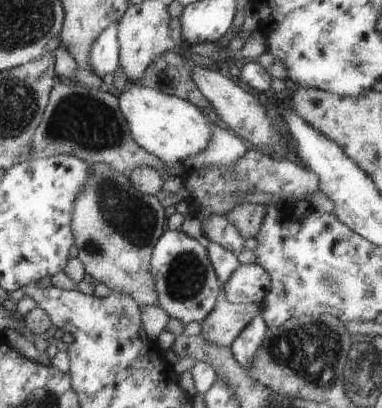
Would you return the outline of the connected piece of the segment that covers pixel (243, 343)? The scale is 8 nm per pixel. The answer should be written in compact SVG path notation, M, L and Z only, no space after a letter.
M261 315L256 316L245 326L245 330L231 342L231 352L235 360L242 367L251 368L251 366L253 366L255 354L259 352L259 348L261 348L261 344L263 344L263 338L265 338L267 328L268 326L263 322Z

